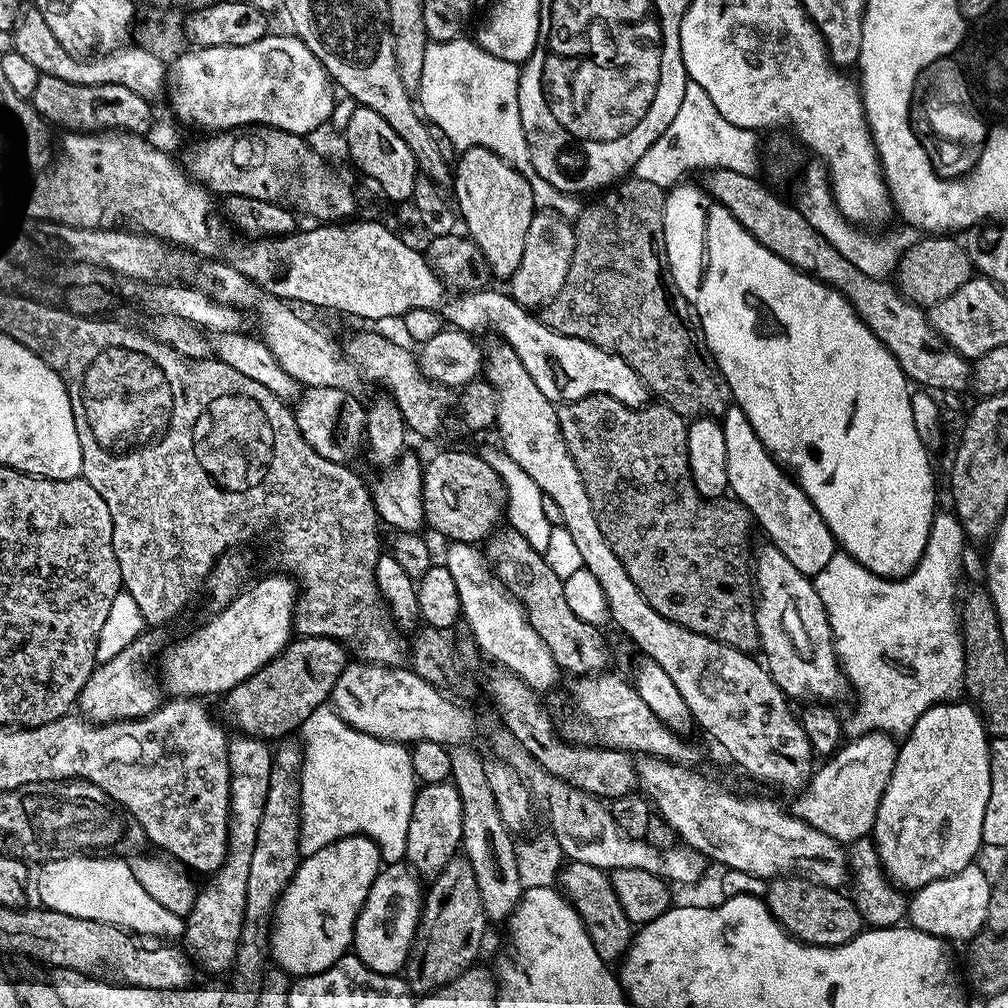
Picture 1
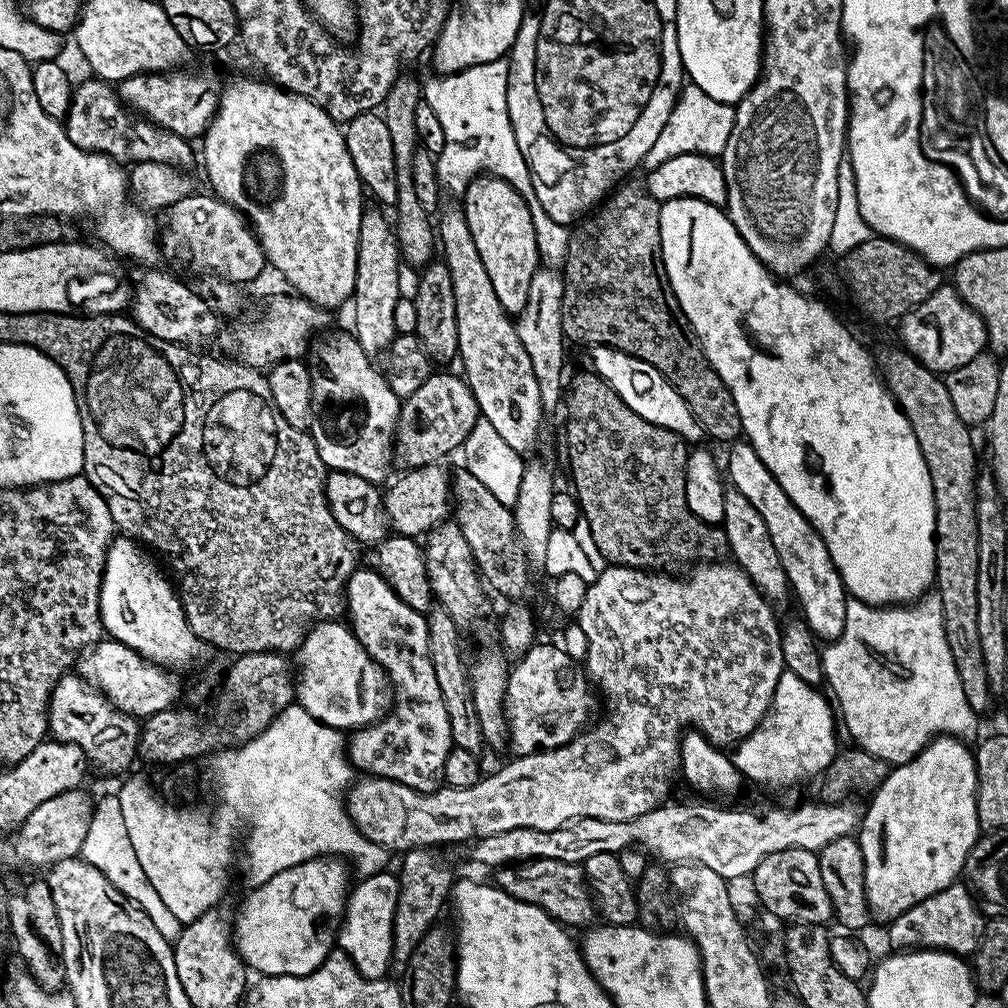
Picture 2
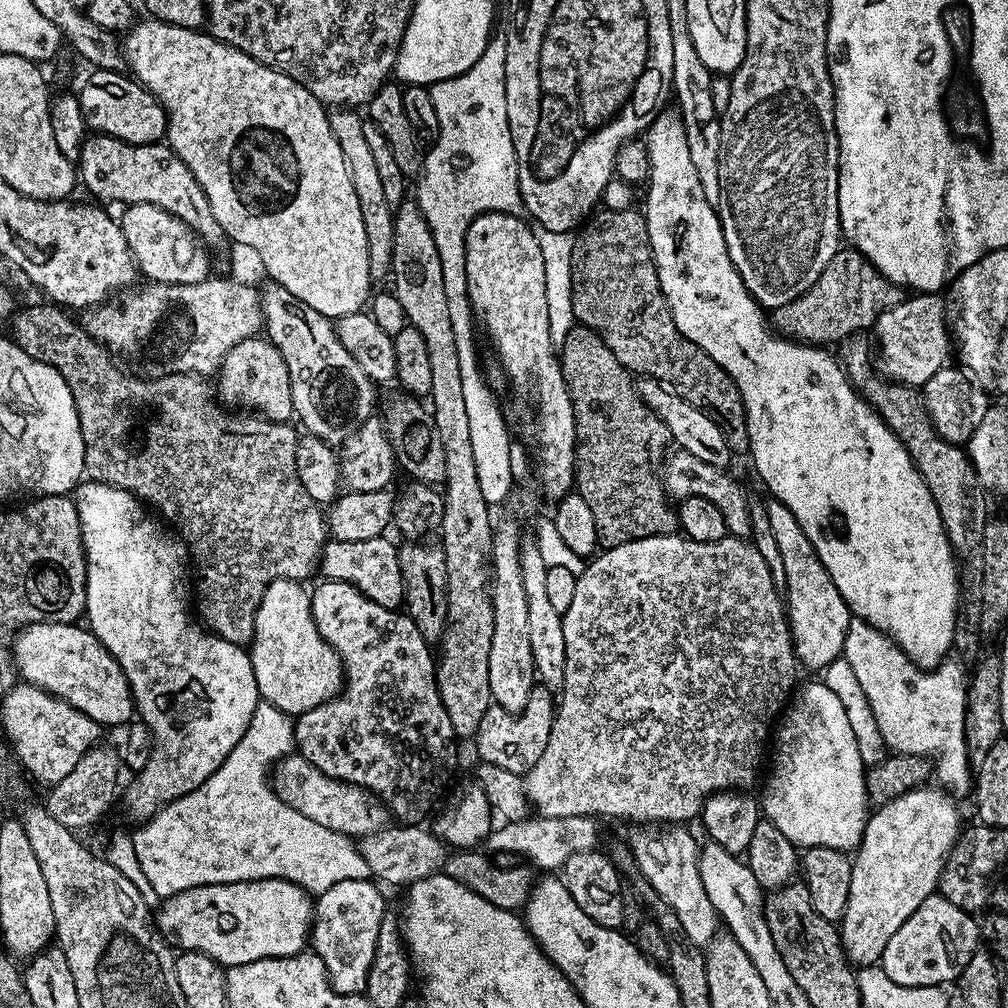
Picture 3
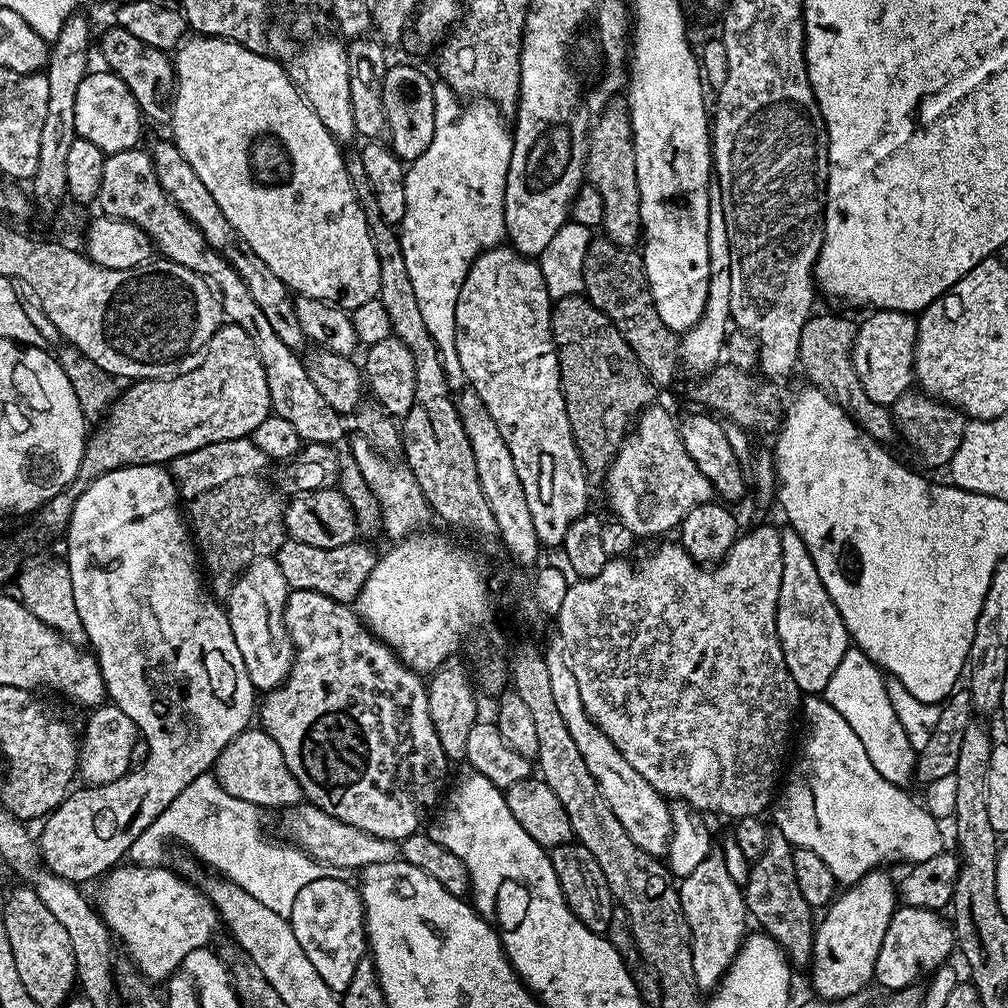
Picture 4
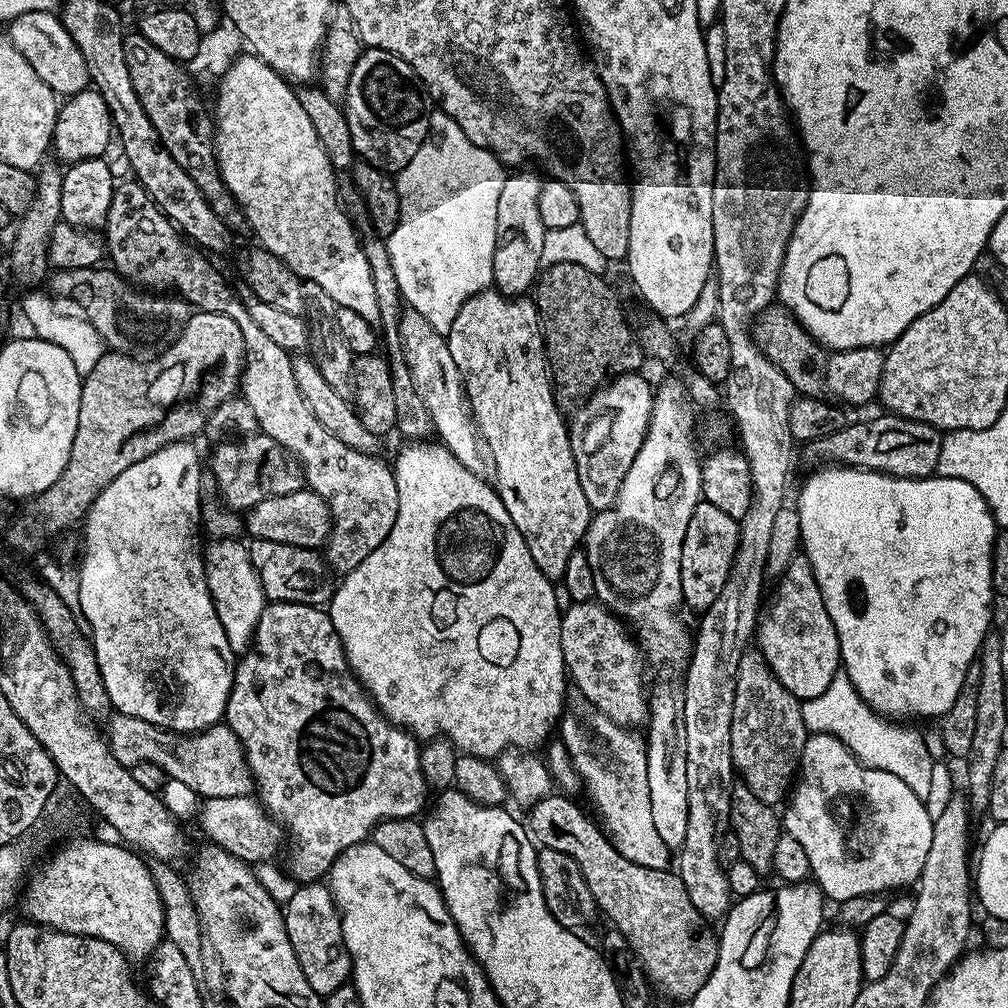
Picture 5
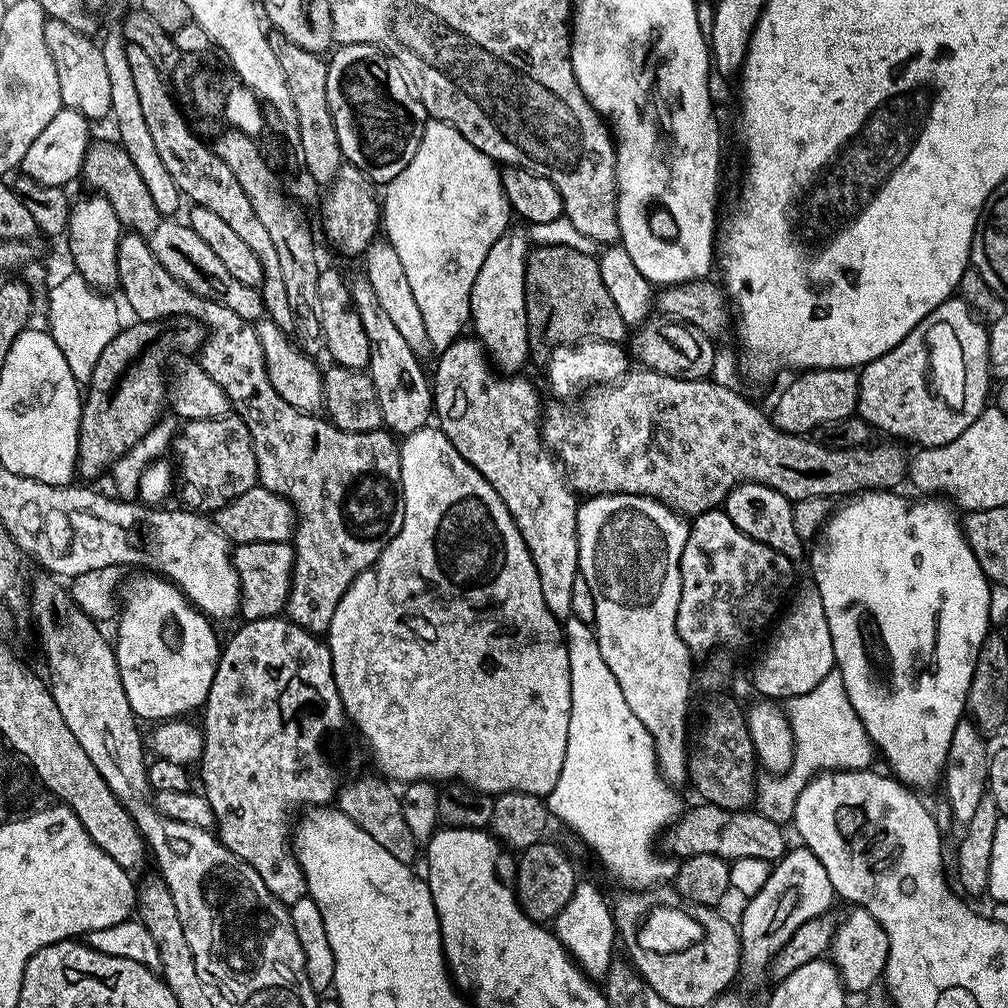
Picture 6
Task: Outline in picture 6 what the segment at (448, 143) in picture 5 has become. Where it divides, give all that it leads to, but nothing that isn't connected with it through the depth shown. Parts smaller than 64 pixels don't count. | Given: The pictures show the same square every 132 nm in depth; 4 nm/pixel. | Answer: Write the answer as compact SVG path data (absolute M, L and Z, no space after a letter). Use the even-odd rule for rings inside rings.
M429 119L424 125L424 133L422 134L422 142L418 142L418 150L414 150L414 158L410 158L410 166L406 166L406 170L402 170L402 174L398 174L398 178L394 178L389 182L382 192L382 232L389 244L394 246L394 250L398 250L398 259L402 262L402 267L406 269L406 279L410 282L410 290L414 290L414 299L418 302L418 310L422 310L422 322L426 322L426 334L428 335L429 345L436 350L449 348L456 340L461 339L460 332L469 323L472 307L470 306L470 298L472 297L472 287L478 278L478 270L482 270L482 262L486 262L486 254L490 254L490 246L494 246L494 242L498 242L498 238L509 231L508 216L510 217L510 209L508 207L508 199L504 193L504 187L500 181L501 169L496 161L491 160L486 154L482 154L482 150L478 150L463 134L452 125L448 125L444 121Z

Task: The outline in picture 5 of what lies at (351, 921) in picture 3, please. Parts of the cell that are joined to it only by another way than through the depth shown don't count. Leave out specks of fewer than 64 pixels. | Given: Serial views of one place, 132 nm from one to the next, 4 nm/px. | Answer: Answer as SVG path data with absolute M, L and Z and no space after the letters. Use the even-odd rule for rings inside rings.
M327 883L300 884L296 893L283 905L282 911L288 941L290 946L294 946L294 954L298 954L298 966L302 966L306 982L310 982L310 990L323 998L338 990L338 986L349 983L352 959L342 938L342 922L336 909L336 899L332 897Z

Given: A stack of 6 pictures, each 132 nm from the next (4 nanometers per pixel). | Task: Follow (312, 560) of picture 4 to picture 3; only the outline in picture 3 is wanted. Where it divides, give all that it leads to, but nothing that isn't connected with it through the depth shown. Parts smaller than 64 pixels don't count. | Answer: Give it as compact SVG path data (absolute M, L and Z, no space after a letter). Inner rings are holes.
M387 535L366 538L362 542L329 539L320 554L318 572L323 579L353 584L366 598L378 606L399 609L404 604L404 579L400 565L400 549L388 541Z

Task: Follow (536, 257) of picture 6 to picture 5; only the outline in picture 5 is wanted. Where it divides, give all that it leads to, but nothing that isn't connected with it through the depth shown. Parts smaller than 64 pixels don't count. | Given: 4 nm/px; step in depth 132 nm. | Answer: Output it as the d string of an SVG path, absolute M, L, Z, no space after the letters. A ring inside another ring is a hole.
M558 262L545 267L534 285L550 375L561 401L587 401L603 380L632 372L646 363L637 333L624 321L624 308L606 280L574 262Z

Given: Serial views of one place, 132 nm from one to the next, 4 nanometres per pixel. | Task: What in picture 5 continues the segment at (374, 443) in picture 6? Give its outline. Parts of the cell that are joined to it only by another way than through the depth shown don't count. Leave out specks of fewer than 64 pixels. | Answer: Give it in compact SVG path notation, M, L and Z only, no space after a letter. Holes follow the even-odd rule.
M128 178L128 180L120 180L116 185L116 190L110 198L110 210L106 214L106 222L102 229L103 239L106 241L106 252L112 261L111 267L119 272L129 284L135 284L144 290L171 290L175 295L179 296L184 301L187 301L193 309L202 312L221 312L226 314L226 318L234 318L234 322L238 322L238 330L242 330L242 338L244 339L244 371L240 377L239 387L242 389L242 398L246 402L250 402L250 407L254 410L254 418L258 418L260 423L259 431L263 435L274 438L274 442L278 442L287 450L289 457L300 459L300 464L304 467L304 476L308 479L307 487L313 492L317 492L321 498L330 506L332 511L332 532L328 536L326 545L326 559L329 569L333 573L343 574L354 570L360 565L364 559L370 554L374 554L374 550L378 550L378 546L382 546L384 539L390 534L390 530L394 526L394 518L398 518L398 486L396 485L396 473L384 460L379 460L379 455L371 452L359 452L350 446L346 446L346 442L338 442L338 438L334 438L334 434L330 434L330 430L326 430L326 426L322 426L322 422L318 422L318 418L314 418L314 410L310 410L310 406L306 406L306 402L302 398L302 394L298 390L298 382L294 380L294 366L292 365L292 356L286 351L282 350L282 346L278 346L278 342L273 342L270 334L265 334L257 324L254 323L254 318L250 318L250 314L246 310L246 306L240 301L239 295L228 285L228 280L211 264L209 257L205 255L201 249L197 248L195 244L189 242L182 235L179 228L168 219L168 215L159 208L158 205L152 200L150 194L135 178Z

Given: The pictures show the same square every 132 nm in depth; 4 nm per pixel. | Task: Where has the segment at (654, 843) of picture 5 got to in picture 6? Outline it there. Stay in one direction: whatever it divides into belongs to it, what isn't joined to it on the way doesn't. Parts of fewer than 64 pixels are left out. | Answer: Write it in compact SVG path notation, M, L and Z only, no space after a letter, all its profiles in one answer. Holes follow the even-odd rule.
M569 616L562 624L564 640L568 643L570 658L570 734L566 738L566 762L562 762L562 774L554 790L546 798L548 811L562 823L573 828L590 847L596 851L604 868L617 880L624 890L649 890L663 880L675 881L677 861L671 855L655 856L652 843L656 835L663 833L673 823L672 793L674 788L664 780L656 761L656 743L634 718L626 698L622 698L622 686L610 674L610 666L602 659L598 650L598 638L593 625L582 622L576 616Z

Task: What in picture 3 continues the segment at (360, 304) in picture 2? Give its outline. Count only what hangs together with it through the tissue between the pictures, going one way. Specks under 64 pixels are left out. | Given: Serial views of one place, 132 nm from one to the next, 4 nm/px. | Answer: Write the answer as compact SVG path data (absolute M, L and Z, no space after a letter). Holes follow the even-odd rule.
M340 106L337 107L335 110L328 112L328 121L330 122L330 130L334 134L334 138L338 142L338 146L342 149L342 158L346 162L346 170L350 174L350 182L354 182L354 194L358 194L358 210L362 210L362 227L366 230L366 254L370 254L370 274L372 275L373 281L380 282L380 279L387 277L389 273L392 271L392 247L394 246L394 224L395 218L393 216L394 209L388 205L386 202L386 194L384 193L384 189L382 187L382 181L380 181L380 177L378 175L378 165L374 163L374 150L370 150L370 146L366 143L366 124L365 121L362 119L360 121L360 116L358 113L359 111L353 110L351 107L348 106Z

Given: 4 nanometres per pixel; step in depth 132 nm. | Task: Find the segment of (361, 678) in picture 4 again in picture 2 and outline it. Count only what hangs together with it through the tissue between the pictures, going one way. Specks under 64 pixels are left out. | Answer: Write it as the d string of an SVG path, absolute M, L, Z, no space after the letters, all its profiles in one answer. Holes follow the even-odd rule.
M371 566L357 567L356 571L348 580L346 589L346 616L350 621L350 627L353 634L358 638L358 642L368 651L368 656L375 664L378 664L388 678L388 683L394 693L394 711L385 716L382 720L368 725L366 728L357 728L347 737L346 751L348 759L352 761L353 769L357 773L367 774L372 778L383 778L393 780L402 786L410 786L415 792L434 792L441 787L444 778L444 767L446 766L446 758L453 748L452 735L450 734L450 718L446 718L446 706L442 702L442 690L438 690L438 678L434 678L434 666L430 662L430 654L428 653L428 617L425 613L414 610L410 606L406 606L406 602L402 602L402 598L398 598L398 594L394 589L380 577L380 573Z

